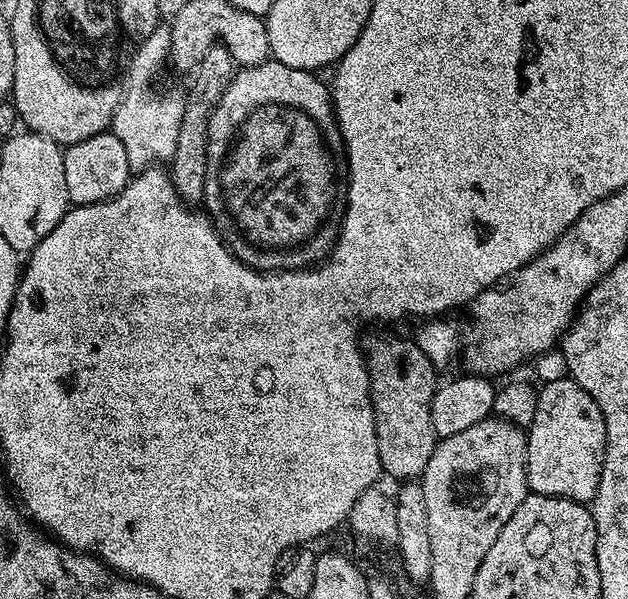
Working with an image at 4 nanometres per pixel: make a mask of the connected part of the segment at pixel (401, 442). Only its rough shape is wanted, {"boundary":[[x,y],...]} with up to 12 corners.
{"boundary":[[371,336],[379,466],[422,477],[437,369],[414,339]]}

